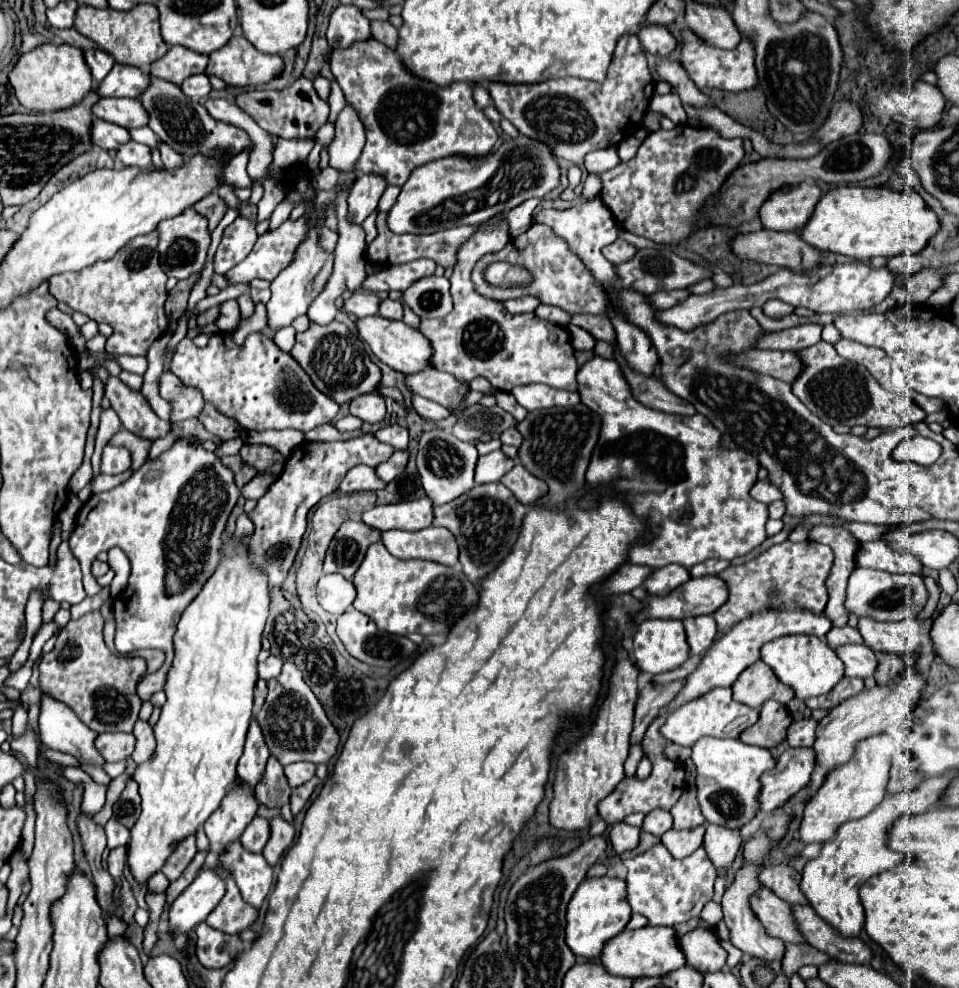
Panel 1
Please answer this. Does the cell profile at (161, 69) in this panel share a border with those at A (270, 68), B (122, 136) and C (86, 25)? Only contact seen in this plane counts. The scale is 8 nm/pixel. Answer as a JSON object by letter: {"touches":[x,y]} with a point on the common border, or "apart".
{"A":{"touches":[207,63]},"B":"apart","C":{"touches":[161,56]}}

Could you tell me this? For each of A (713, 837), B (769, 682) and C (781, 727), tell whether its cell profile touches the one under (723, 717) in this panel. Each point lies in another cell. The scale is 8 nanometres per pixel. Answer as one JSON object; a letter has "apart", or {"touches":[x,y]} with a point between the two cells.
{"A":"apart","B":{"touches":[742,701]},"C":{"touches":[752,725]}}

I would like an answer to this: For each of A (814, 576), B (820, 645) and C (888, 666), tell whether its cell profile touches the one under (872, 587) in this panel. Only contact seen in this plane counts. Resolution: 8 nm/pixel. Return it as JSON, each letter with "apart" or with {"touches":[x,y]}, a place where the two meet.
{"A":"apart","B":"apart","C":"apart"}

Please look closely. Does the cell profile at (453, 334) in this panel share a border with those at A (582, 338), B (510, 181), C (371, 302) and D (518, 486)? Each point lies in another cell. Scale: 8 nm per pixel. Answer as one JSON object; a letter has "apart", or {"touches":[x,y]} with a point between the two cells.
{"A":{"touches":[569,337]},"B":{"touches":[489,218]},"C":"apart","D":"apart"}

